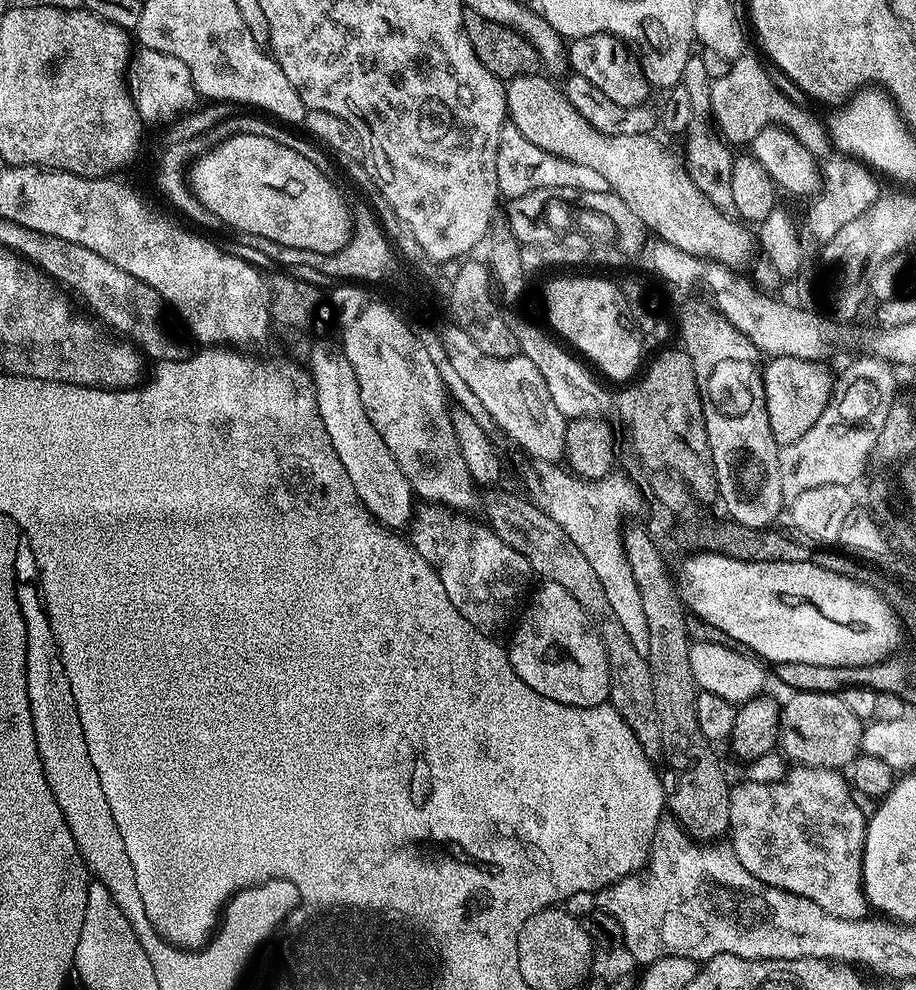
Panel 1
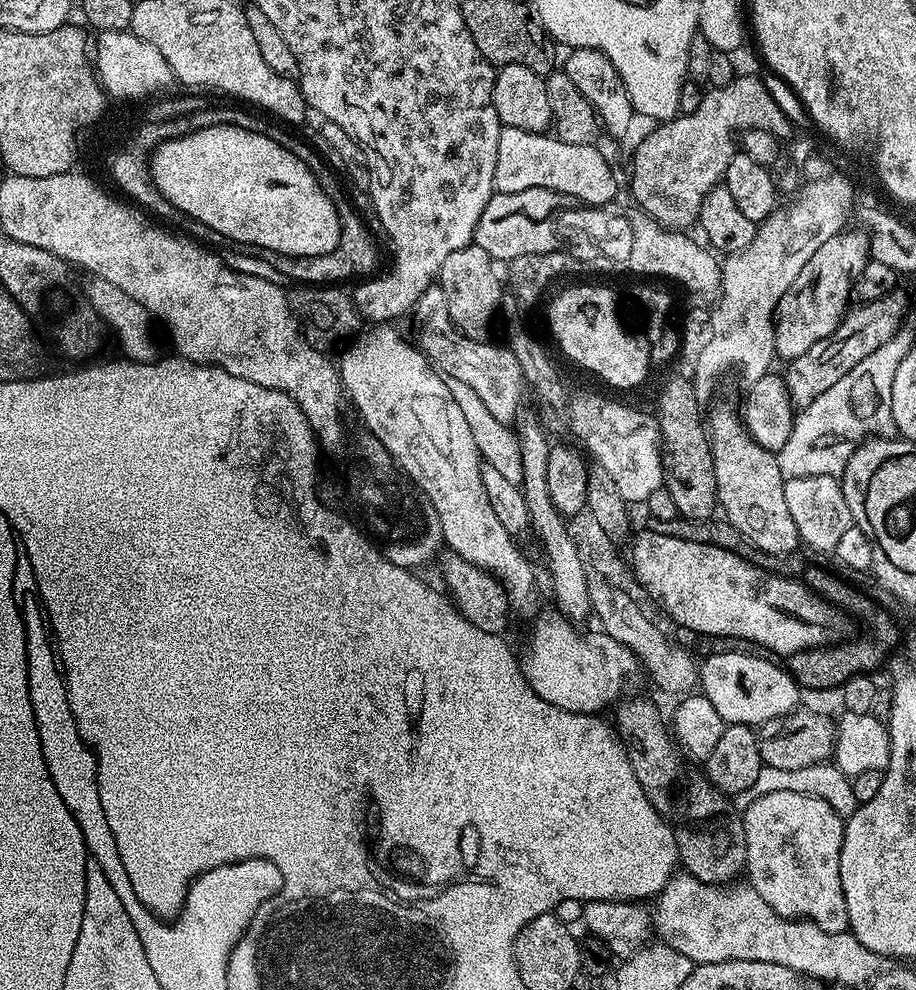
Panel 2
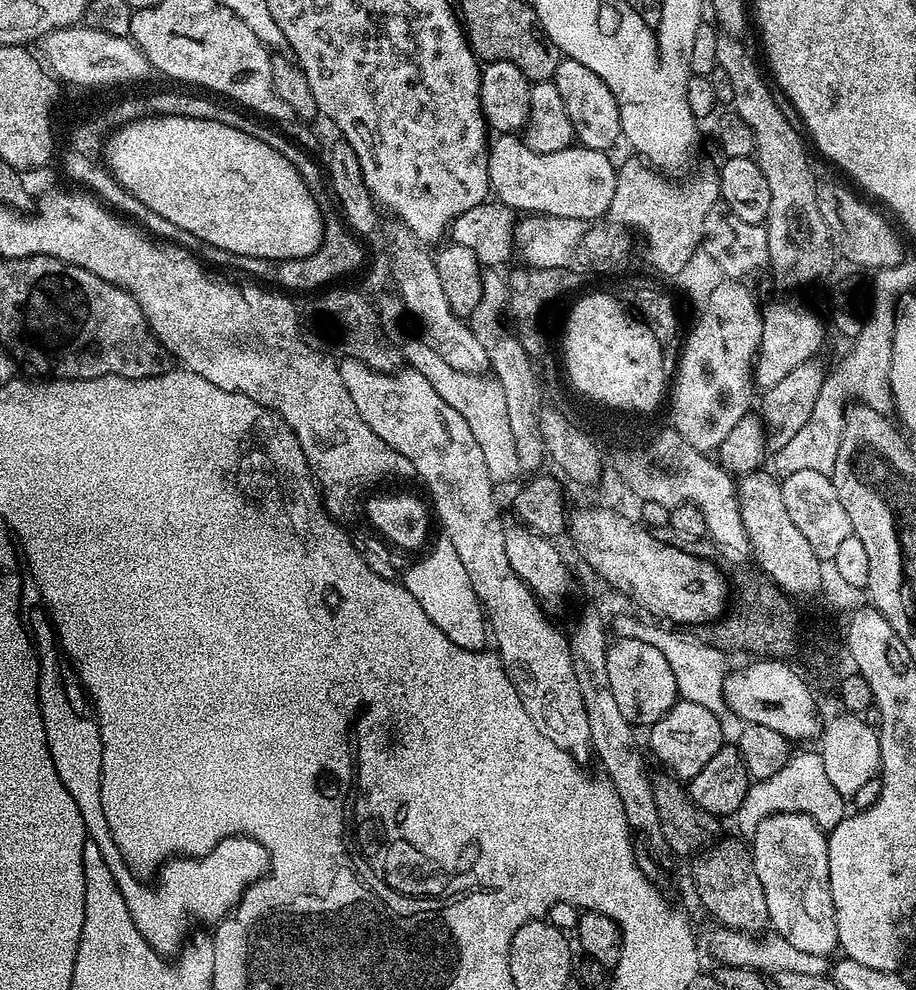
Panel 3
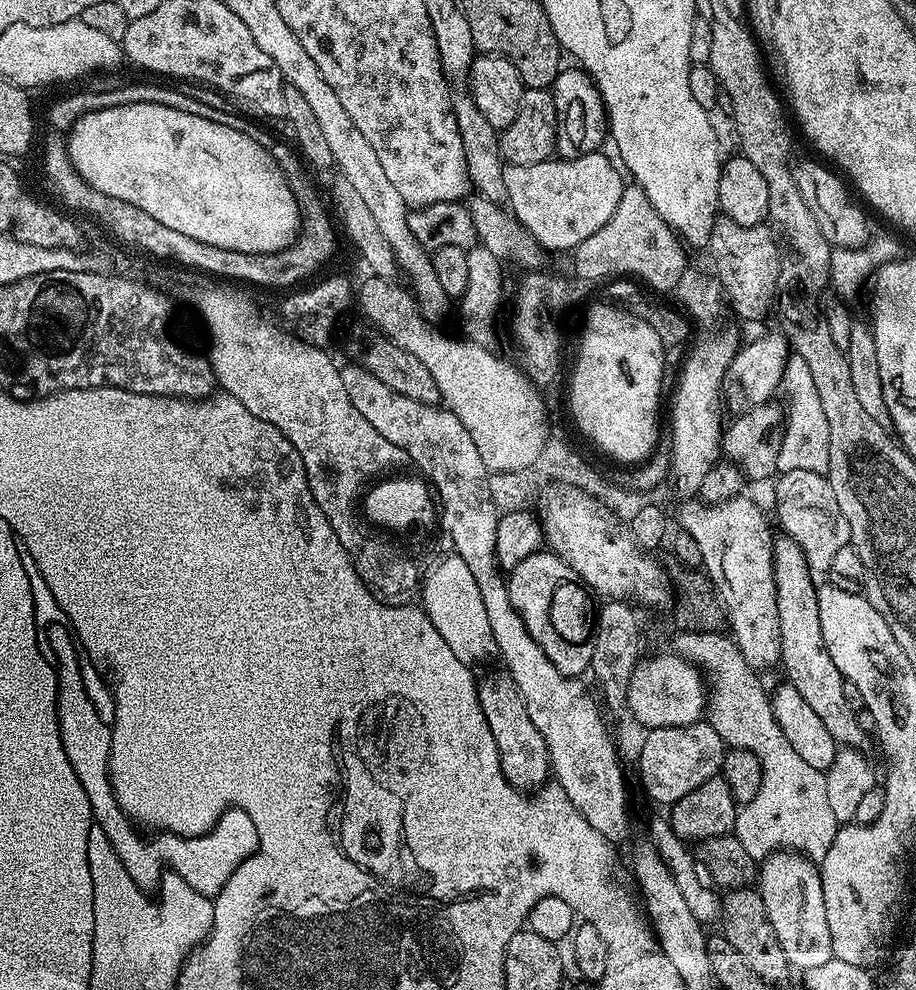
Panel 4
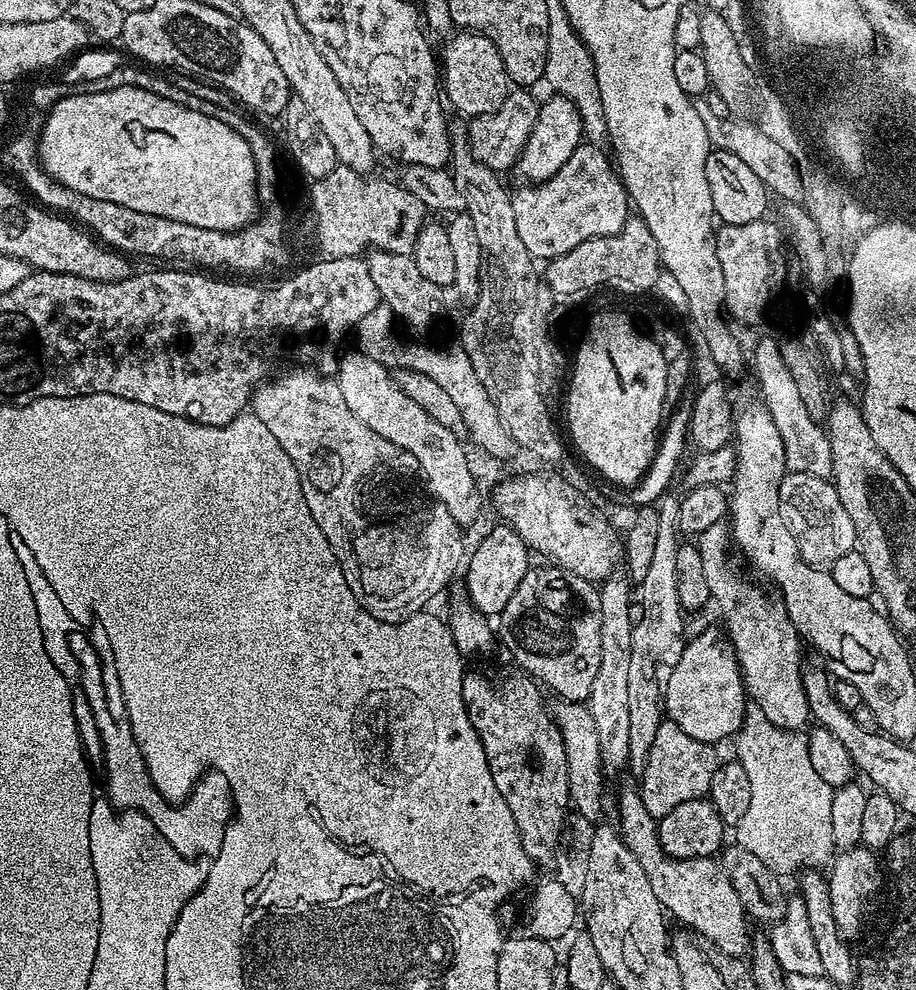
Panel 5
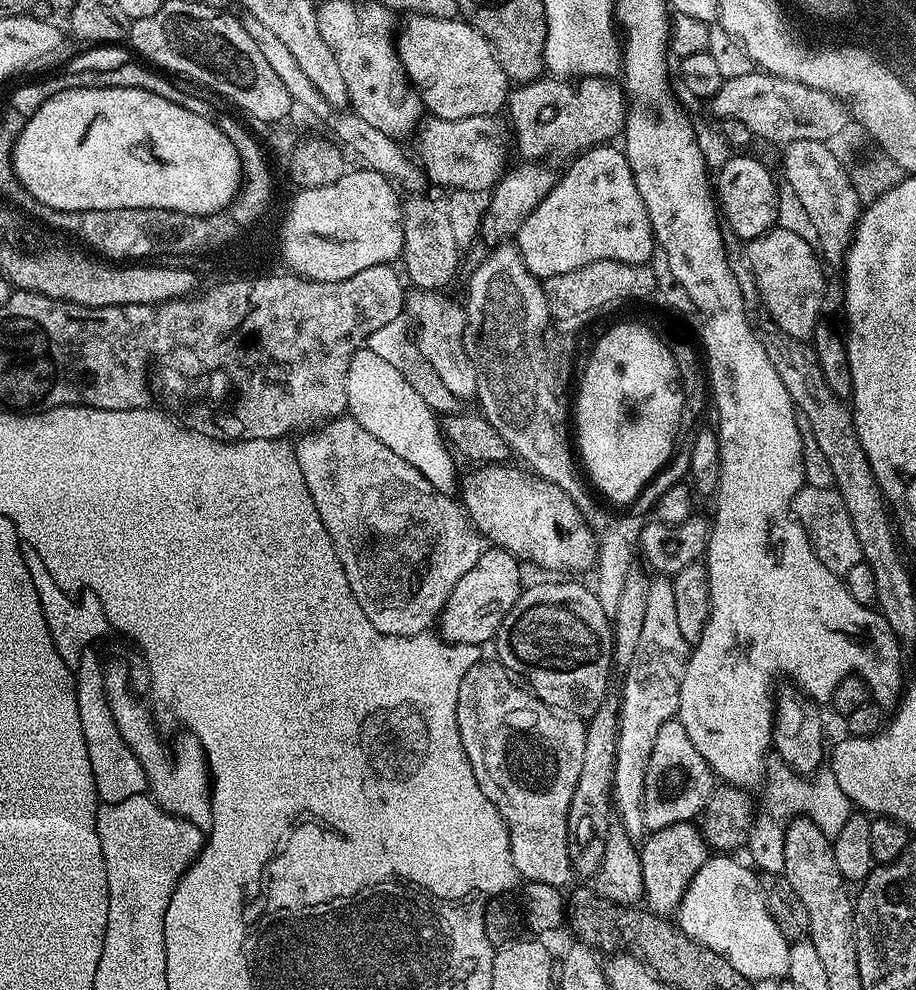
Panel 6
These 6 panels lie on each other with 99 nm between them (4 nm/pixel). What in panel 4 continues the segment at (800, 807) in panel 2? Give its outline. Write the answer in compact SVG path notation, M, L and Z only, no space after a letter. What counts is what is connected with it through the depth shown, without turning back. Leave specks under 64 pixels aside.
M773 854L765 857L758 868L758 891L766 906L766 914L770 914L770 926L774 926L774 934L778 934L778 943L781 944L793 969L803 970L822 966L833 960L822 878L819 867L812 860L803 854Z

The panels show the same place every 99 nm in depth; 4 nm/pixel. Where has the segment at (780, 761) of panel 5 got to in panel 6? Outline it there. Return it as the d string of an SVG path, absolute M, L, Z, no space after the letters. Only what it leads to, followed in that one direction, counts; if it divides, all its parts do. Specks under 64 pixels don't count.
M771 763L765 771L765 779L761 787L762 802L760 804L759 801L759 810L752 821L746 850L750 852L753 860L751 863L759 871L764 870L768 872L767 875L778 876L783 873L785 866L785 830L789 820L806 815L829 838L834 838L852 815L852 803L838 786L837 779L831 775L822 778L818 774L812 781L812 778L805 778L801 773L793 772L782 763L773 764Z

